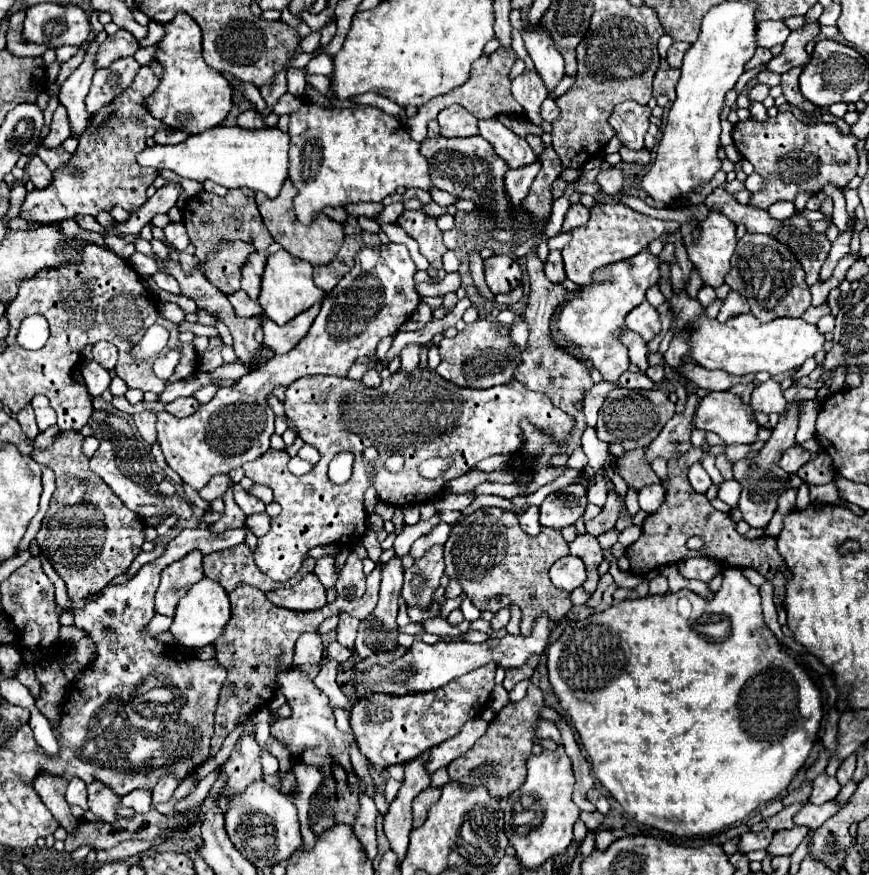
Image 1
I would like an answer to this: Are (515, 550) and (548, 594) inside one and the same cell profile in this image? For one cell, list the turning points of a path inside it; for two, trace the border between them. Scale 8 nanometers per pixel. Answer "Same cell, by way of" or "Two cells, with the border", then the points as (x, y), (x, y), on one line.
Same cell, by way of (521, 547)

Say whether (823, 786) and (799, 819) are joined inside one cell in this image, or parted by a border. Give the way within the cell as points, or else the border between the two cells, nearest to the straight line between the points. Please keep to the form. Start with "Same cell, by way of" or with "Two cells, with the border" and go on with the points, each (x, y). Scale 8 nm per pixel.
Two cells, with the border (808, 803), (814, 805), (823, 805), (826, 803), (830, 803), (831, 800), (835, 799)

